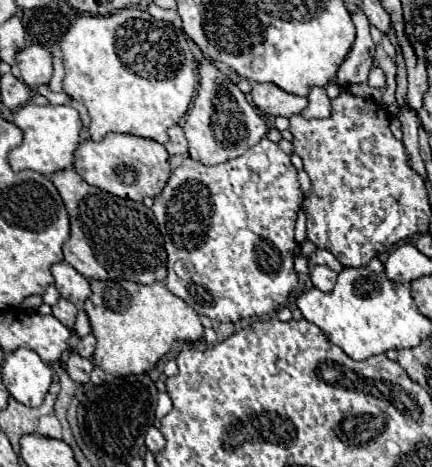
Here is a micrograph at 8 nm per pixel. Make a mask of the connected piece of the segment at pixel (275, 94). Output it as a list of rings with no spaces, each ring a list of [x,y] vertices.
[[[253,83],[251,97],[253,97],[253,107],[257,107],[267,117],[271,117],[271,115],[273,117],[275,115],[291,117],[291,115],[301,113],[307,107],[305,97],[285,93],[271,83]]]

